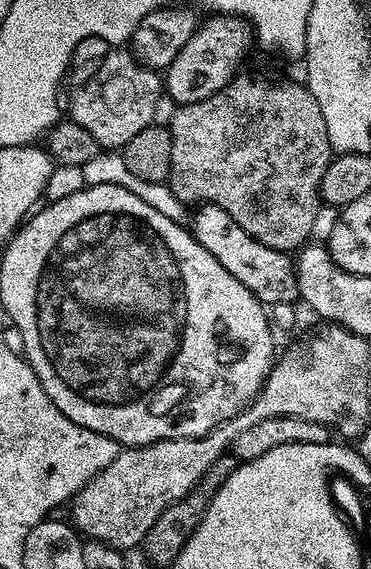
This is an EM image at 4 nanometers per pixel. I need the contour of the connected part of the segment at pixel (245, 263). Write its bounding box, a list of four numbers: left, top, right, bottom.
[188,203,299,307]

